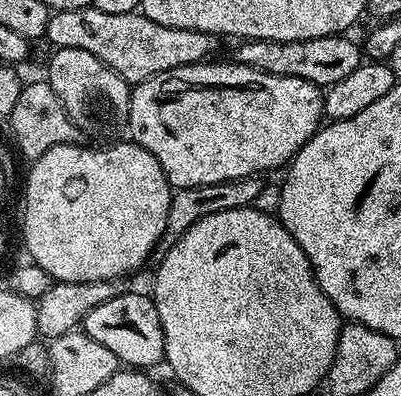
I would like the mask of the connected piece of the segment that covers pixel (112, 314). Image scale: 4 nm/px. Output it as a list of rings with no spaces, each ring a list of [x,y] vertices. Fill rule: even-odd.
[[[128,292],[99,304],[87,312],[83,329],[91,340],[99,340],[115,352],[118,363],[129,368],[153,368],[165,362],[165,345],[163,344],[163,324],[159,324],[159,312],[148,293],[135,294]]]

